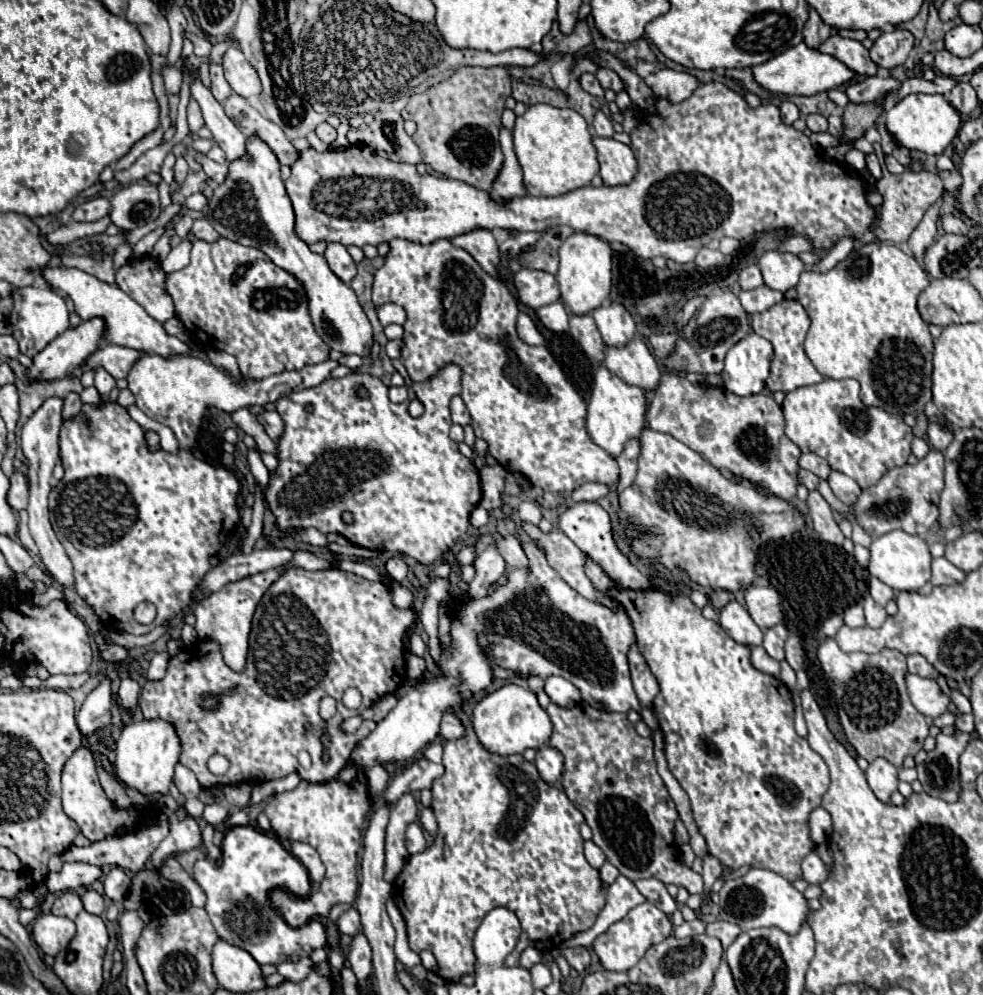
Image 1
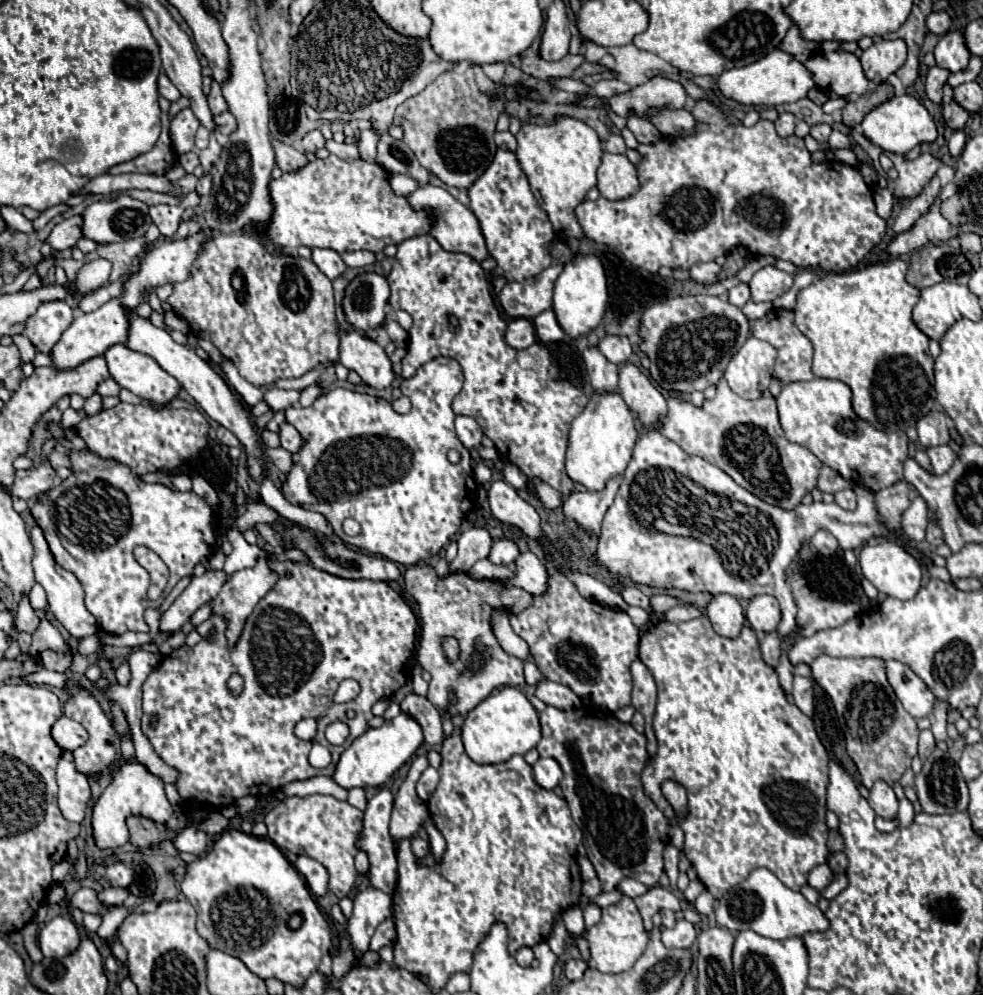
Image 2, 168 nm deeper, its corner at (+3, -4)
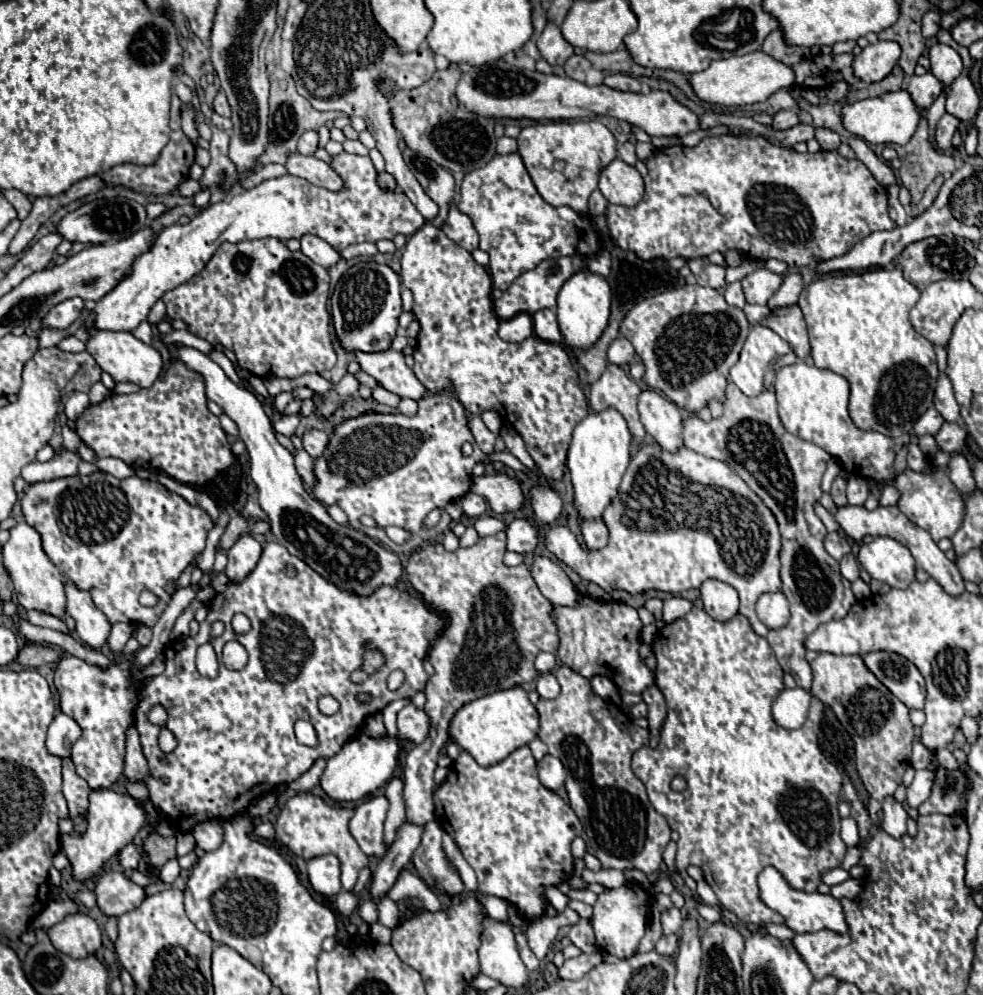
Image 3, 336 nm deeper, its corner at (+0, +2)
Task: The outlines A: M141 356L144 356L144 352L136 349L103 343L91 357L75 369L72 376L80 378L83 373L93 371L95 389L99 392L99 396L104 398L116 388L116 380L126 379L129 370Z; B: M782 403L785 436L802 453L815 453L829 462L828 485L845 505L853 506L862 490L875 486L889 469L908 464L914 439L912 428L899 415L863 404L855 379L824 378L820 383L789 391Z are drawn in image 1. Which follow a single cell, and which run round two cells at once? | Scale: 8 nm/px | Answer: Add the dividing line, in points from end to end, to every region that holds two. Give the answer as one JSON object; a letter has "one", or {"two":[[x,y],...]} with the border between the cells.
{"A":{"two":[[94,372],[99,367],[102,367],[115,380]]},"B":{"two":[[831,470],[837,470],[850,476],[861,490]]}}

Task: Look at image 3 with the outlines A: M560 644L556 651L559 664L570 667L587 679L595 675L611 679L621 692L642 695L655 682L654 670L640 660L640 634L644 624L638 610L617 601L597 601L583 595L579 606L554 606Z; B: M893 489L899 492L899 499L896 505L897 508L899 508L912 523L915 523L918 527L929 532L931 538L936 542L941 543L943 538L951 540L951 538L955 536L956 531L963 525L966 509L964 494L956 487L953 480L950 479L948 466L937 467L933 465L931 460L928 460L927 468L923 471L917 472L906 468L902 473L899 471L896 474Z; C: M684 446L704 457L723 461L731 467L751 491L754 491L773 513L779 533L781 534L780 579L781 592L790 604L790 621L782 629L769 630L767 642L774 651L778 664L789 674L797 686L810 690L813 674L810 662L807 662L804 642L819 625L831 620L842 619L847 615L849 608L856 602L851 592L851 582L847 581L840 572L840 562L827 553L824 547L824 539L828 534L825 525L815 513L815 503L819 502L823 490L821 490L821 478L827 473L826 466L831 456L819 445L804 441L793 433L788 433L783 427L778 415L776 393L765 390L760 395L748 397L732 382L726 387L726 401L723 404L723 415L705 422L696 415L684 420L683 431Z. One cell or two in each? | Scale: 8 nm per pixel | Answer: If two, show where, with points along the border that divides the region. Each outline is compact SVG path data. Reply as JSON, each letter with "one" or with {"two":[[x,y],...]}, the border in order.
{"A":"one","B":"one","C":"one"}

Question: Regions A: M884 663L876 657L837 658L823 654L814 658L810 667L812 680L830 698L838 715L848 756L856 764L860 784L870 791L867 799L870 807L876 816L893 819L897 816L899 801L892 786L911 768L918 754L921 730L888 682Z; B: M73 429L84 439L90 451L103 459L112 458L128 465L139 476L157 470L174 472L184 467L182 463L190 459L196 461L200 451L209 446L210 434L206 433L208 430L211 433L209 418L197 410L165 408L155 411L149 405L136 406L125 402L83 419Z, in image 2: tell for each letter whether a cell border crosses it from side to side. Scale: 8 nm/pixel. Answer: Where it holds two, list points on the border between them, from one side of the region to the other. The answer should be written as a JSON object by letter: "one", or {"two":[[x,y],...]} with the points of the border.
{"A":{"two":[[891,786],[880,778],[869,790]]},"B":"one"}

